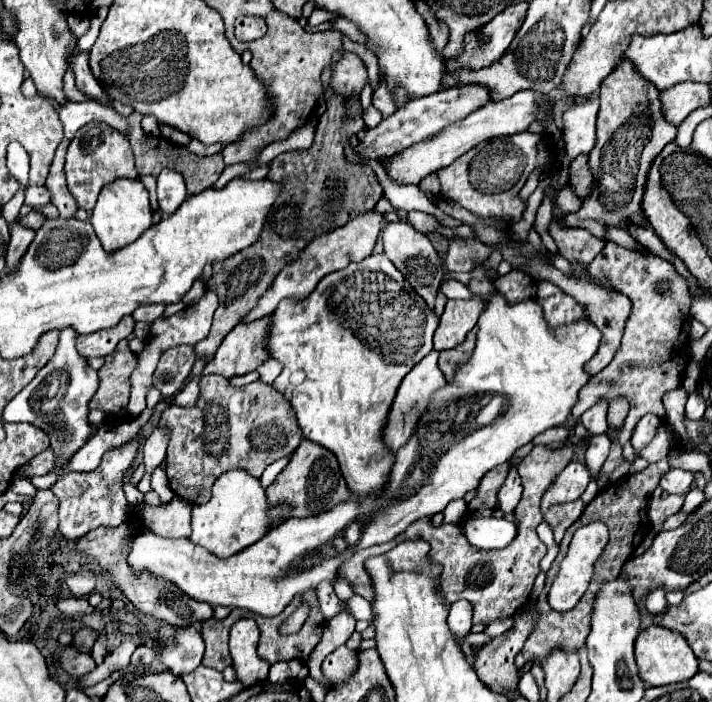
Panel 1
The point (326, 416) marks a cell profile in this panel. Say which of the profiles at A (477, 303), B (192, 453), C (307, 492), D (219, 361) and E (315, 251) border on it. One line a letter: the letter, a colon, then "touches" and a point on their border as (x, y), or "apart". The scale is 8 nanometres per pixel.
A: touches (433, 332)
B: touches (292, 408)
C: touches (335, 457)
D: touches (269, 336)
E: touches (317, 283)

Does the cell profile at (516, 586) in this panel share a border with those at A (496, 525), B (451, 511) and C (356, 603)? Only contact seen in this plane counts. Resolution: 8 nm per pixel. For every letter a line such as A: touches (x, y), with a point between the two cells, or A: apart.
A: touches (489, 549)
B: touches (453, 522)
C: touches (363, 597)

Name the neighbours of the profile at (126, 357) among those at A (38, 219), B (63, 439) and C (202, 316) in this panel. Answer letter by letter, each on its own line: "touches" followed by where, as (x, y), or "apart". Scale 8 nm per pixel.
A: apart
B: touches (95, 390)
C: touches (130, 385)

